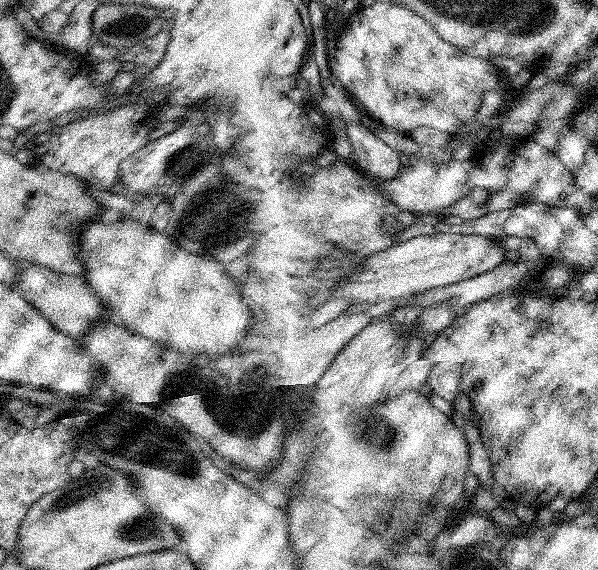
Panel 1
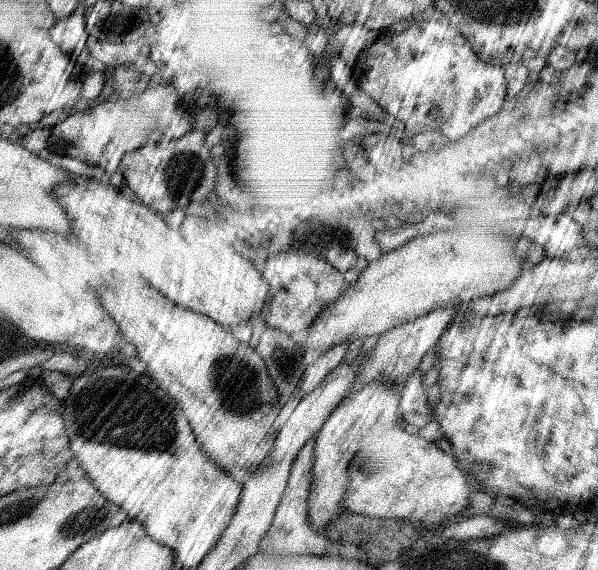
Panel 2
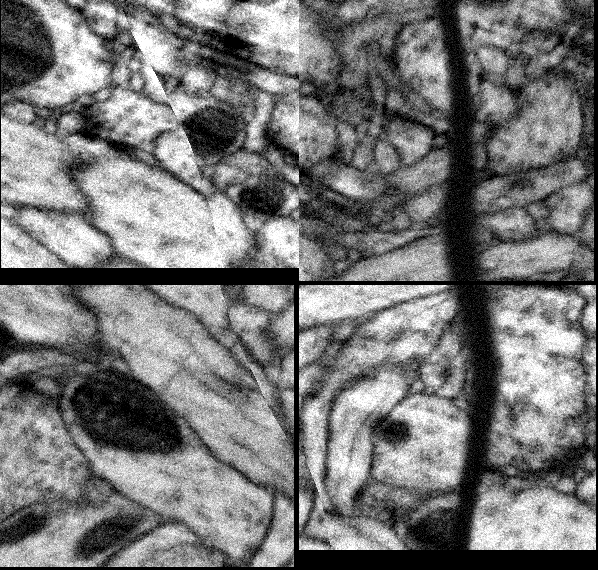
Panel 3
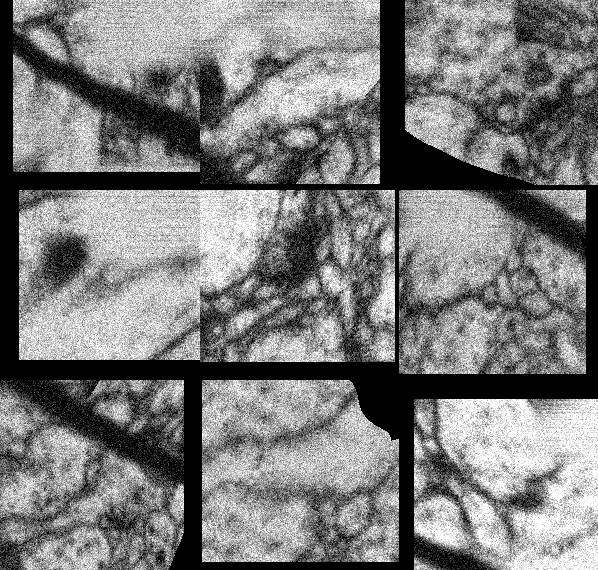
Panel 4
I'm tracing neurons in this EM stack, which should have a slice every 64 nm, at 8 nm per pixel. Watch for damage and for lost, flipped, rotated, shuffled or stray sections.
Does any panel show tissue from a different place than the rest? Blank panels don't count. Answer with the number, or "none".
none

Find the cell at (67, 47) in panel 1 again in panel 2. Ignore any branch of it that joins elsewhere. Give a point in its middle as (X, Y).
(71, 34)

